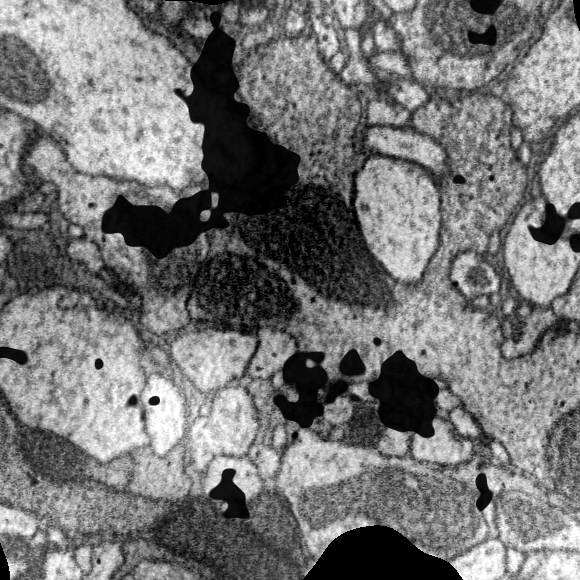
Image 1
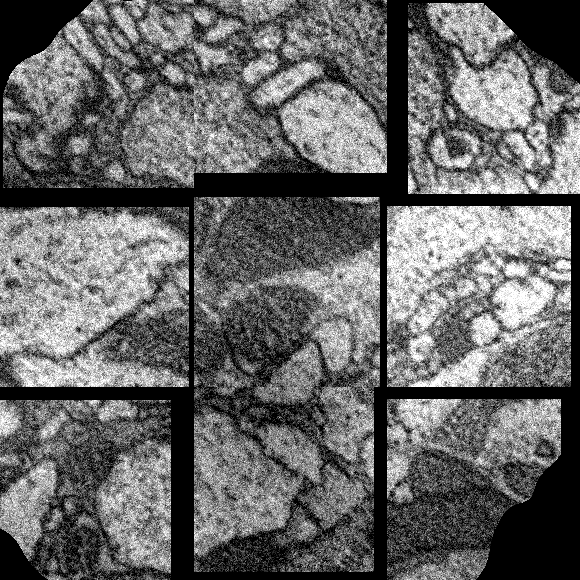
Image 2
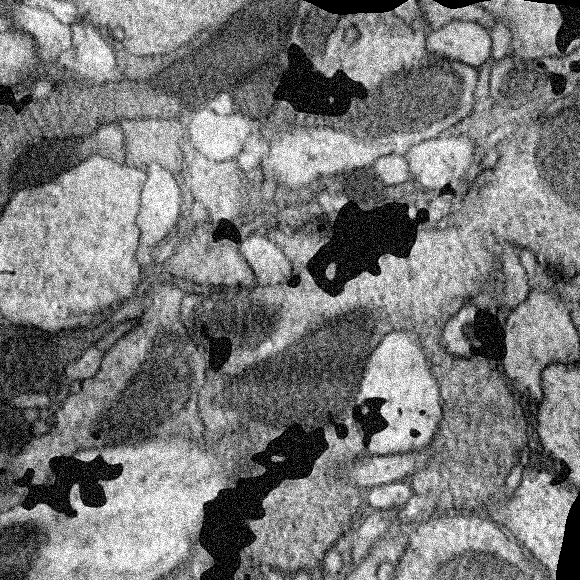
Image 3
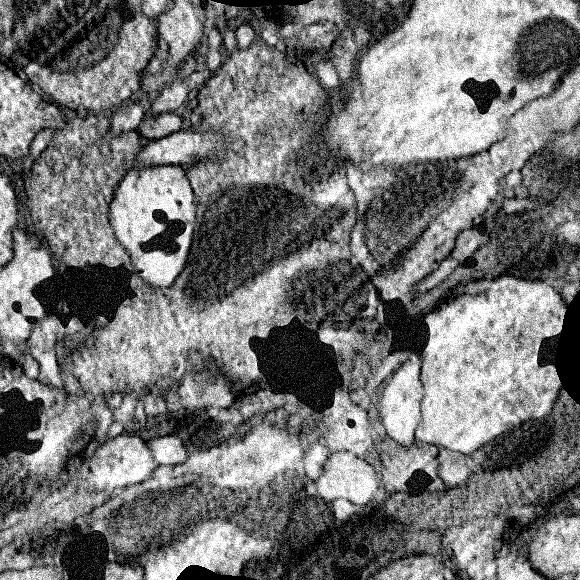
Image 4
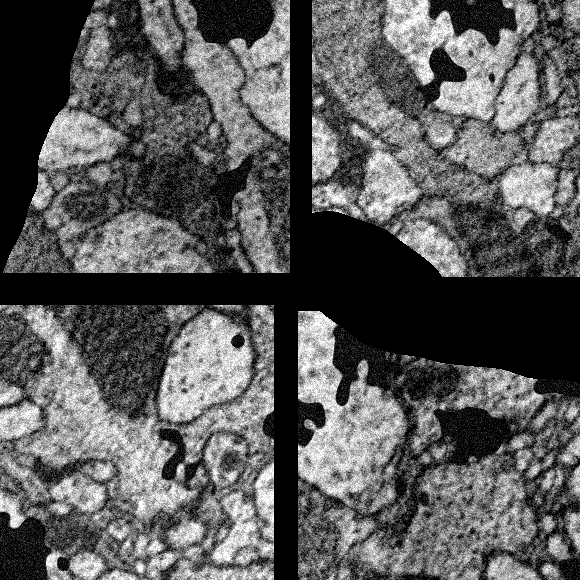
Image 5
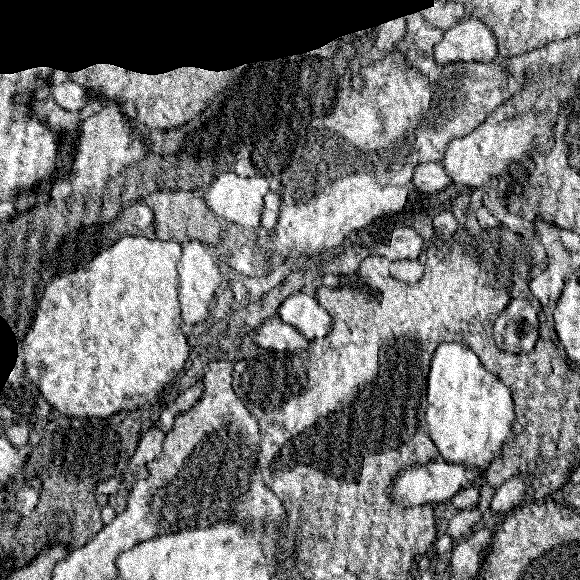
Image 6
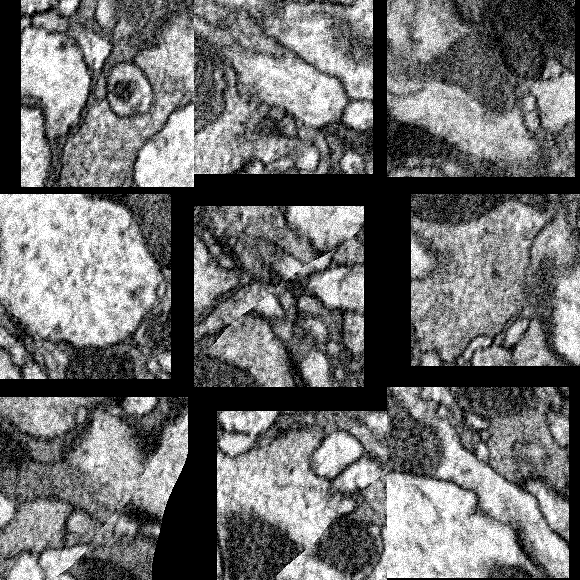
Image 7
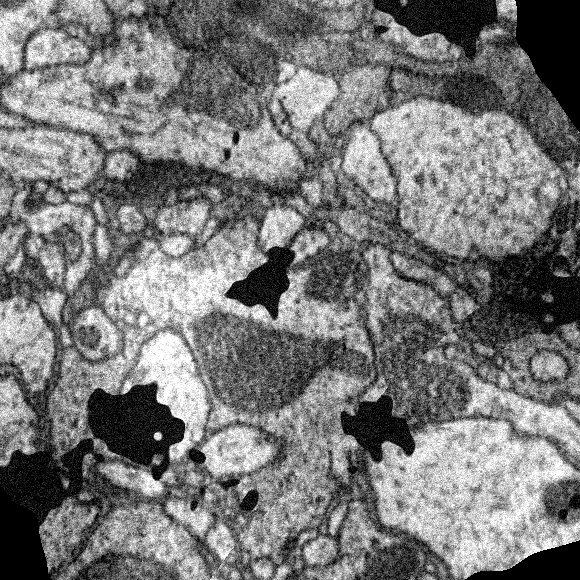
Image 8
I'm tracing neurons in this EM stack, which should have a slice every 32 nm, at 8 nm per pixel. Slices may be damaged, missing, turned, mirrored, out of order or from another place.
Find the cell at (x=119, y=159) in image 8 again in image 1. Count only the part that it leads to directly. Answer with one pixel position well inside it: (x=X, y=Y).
(x=395, y=441)

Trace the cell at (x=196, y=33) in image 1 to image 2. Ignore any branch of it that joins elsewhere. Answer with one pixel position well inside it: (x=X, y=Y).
(x=81, y=143)

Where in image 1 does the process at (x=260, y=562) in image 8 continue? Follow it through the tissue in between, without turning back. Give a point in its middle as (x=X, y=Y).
(x=295, y=22)

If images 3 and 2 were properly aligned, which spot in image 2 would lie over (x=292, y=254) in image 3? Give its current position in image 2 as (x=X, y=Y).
(x=357, y=329)

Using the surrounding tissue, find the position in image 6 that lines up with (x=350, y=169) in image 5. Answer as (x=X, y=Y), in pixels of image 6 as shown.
(x=65, y=149)

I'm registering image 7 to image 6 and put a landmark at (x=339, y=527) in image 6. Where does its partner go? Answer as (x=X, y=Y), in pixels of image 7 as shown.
(x=480, y=265)

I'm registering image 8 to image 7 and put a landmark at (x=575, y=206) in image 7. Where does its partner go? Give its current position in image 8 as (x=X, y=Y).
(x=389, y=357)

